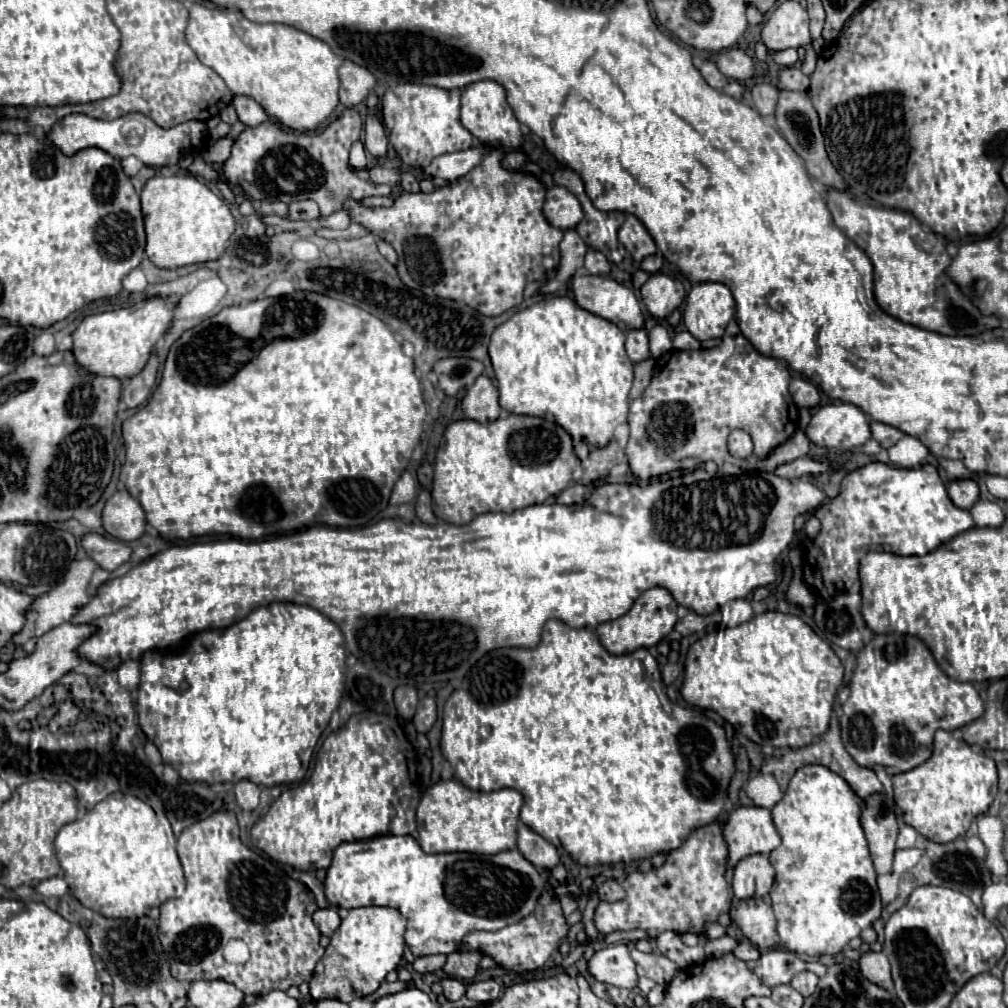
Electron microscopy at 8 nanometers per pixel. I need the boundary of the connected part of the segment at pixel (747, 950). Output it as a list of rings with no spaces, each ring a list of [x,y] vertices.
[[[738,943],[738,947],[734,949],[734,955],[738,959],[750,961],[750,959],[758,959],[760,957],[760,951],[754,945],[750,945],[750,943]]]

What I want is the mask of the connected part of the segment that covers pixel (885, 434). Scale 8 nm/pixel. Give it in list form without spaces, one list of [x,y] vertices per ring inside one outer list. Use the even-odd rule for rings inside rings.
[[[872,421],[870,427],[872,427],[872,439],[876,439],[884,449],[892,447],[894,443],[898,443],[898,441],[904,437],[904,433],[902,433],[900,429],[890,427],[890,425],[886,425],[886,423]]]

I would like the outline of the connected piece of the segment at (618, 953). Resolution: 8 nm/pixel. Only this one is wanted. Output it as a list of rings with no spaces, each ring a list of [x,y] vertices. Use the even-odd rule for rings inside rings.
[[[624,943],[596,951],[588,961],[588,973],[598,981],[616,987],[634,989],[638,983],[634,961],[630,959],[628,947]]]

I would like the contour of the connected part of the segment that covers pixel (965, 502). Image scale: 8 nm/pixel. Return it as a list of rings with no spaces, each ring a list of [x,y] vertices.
[[[958,479],[950,483],[948,495],[956,507],[970,509],[980,499],[980,489],[978,489],[978,483],[972,479]]]

